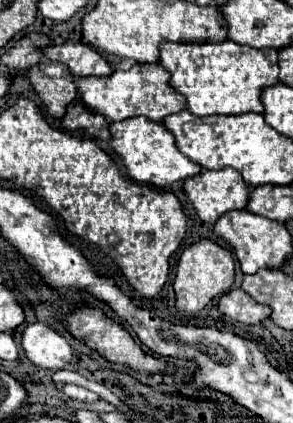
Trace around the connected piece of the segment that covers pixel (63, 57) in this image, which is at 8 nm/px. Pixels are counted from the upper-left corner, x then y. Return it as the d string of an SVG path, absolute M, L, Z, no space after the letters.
M65 41L61 45L49 45L41 53L51 61L59 61L67 65L73 77L81 77L81 75L105 77L111 73L107 59L103 59L91 45L81 41Z

